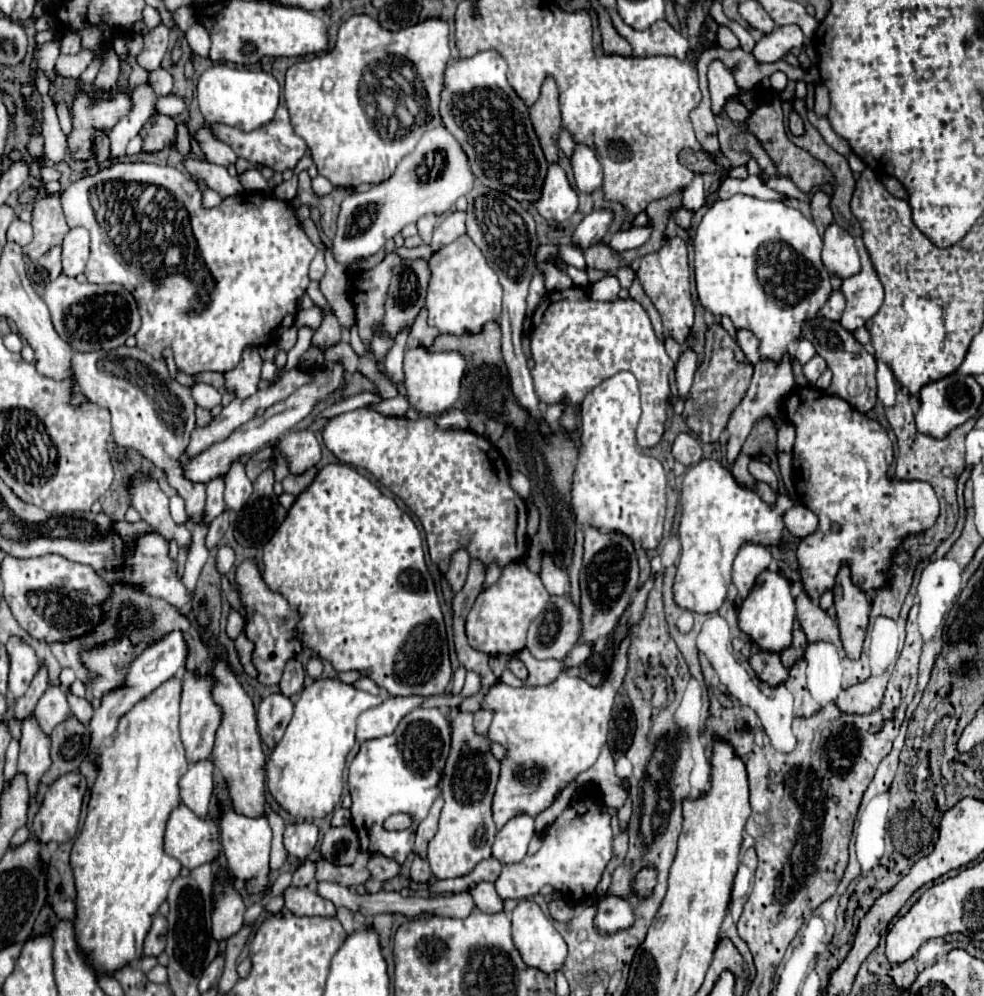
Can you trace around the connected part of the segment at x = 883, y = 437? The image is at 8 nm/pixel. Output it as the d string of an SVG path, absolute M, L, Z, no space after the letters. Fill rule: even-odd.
M797 387L785 397L783 411L785 421L789 421L797 433L793 447L793 469L795 481L799 483L797 497L819 517L819 529L801 539L797 549L805 593L813 601L819 601L821 593L833 587L835 575L843 563L849 565L853 583L863 591L881 587L885 583L885 571L889 567L893 549L901 543L901 539L907 533L921 533L935 525L939 517L939 501L933 487L923 481L889 481L887 469L893 461L893 443L887 437L887 431L875 419L857 413L847 401L841 401L841 397L827 395L817 387L815 391L809 387ZM833 525L837 525L839 531L833 531Z

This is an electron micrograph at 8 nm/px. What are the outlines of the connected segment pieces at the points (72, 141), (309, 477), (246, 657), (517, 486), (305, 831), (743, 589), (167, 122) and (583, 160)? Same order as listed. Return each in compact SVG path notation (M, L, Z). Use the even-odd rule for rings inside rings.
M79 91L73 103L73 131L69 135L69 145L75 157L89 157L93 127L111 129L117 119L125 117L131 109L131 99L125 93L117 93L111 99L103 99L89 105L89 97Z
M315 467L307 469L305 473L299 473L299 475L297 475L297 473L289 473L289 475L283 479L283 491L297 497L301 491L305 491L305 489L311 485L315 473L317 473Z
M241 633L237 639L235 639L235 649L237 649L237 655L239 655L239 659L241 659L241 665L243 665L243 669L245 669L245 673L249 675L249 677L255 677L257 675L257 671L255 671L255 667L253 667L253 663L251 663L251 653L253 653L253 643L245 637L245 633Z
M513 471L513 473L511 473L511 487L513 487L513 491L519 493L525 501L529 499L529 479L527 479L523 473L519 473L519 471Z
M301 821L301 823L293 823L293 825L287 825L285 829L285 849L291 857L297 857L299 861L307 859L311 855L311 851L315 849L317 845L317 827L309 821Z
M745 541L745 545L741 545L733 561L733 583L737 585L741 597L749 593L755 583L755 577L769 567L771 559L773 557L765 545L757 545L751 541Z
M159 115L155 117L155 125L145 125L141 129L141 133L145 133L145 151L159 151L163 149L163 145L169 145L175 139L175 123L171 117L167 115Z
M575 145L575 153L571 157L571 167L575 175L575 185L581 193L591 195L603 181L603 169L593 153L593 149L585 145Z

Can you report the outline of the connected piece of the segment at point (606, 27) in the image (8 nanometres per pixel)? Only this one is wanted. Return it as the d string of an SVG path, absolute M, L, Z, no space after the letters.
M593 3L593 9L597 11L597 17L601 21L599 27L601 27L601 33L603 33L603 49L605 49L605 53L629 57L631 55L631 45L615 31L615 27L609 21L609 13L599 3Z

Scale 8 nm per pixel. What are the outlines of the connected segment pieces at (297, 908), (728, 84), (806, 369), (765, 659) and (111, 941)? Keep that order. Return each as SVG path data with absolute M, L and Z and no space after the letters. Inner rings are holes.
M287 887L283 891L285 897L285 909L291 911L297 917L303 915L321 915L321 917L333 917L335 915L335 907L331 901L319 897L317 893L309 891L307 887L303 889L293 889Z
M711 61L709 63L707 77L709 77L709 93L711 93L715 115L723 109L723 105L729 97L735 97L735 95L743 93L743 89L737 85L731 71L721 61Z
M815 355L813 359L809 359L809 361L803 365L803 373L805 373L805 377L809 379L809 383L815 383L815 381L819 379L819 375L825 371L825 367L827 367L825 359L823 359L821 355Z
M757 649L751 659L749 659L751 667L757 671L759 679L769 683L769 685L779 685L783 683L787 677L789 677L789 671L787 667L781 663L779 655L777 653L769 653L769 651L763 651L763 649Z
M171 677L121 717L117 725L119 735L113 745L103 749L99 755L99 775L91 789L89 813L71 851L71 867L77 887L75 939L79 951L89 955L91 965L99 973L113 973L115 969L141 959L143 939L151 927L153 915L167 899L169 885L181 871L181 863L163 851L167 819L181 803L177 781L189 767L179 737L179 699L181 679Z

